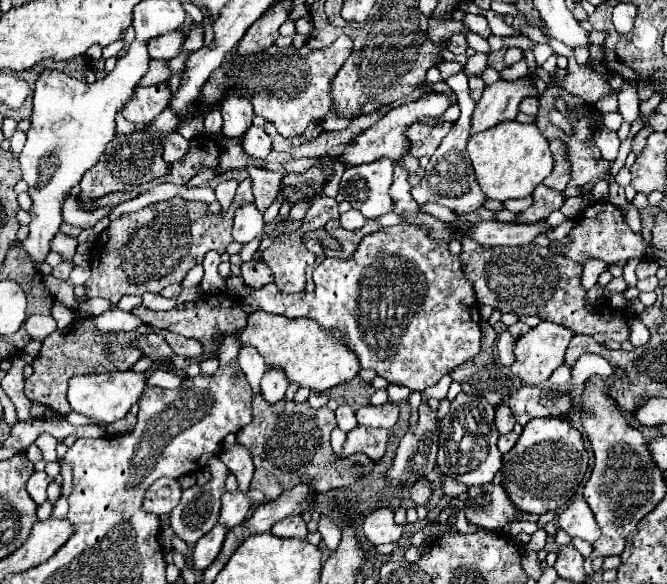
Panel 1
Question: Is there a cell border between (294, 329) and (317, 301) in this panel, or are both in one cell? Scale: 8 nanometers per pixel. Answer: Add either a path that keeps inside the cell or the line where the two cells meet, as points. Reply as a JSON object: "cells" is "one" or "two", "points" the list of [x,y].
{"cells":"two","points":[[259,309],[293,319],[301,317],[311,318],[322,328],[338,329],[344,335],[349,349],[356,353],[361,369]]}

